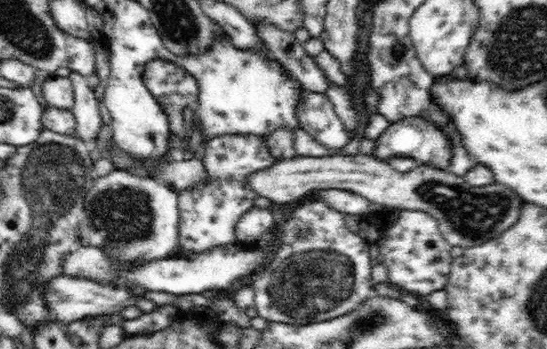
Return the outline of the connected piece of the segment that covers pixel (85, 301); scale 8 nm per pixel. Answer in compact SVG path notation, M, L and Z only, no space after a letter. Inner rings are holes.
M58 275L54 279L50 279L44 287L44 302L50 313L55 316L57 321L70 323L87 316L106 316L113 315L118 317L122 309L126 306L135 305L139 307L143 313L157 308L157 304L144 298L144 296L134 296L128 288L112 288L110 285L94 282L92 279L76 278L68 275Z

